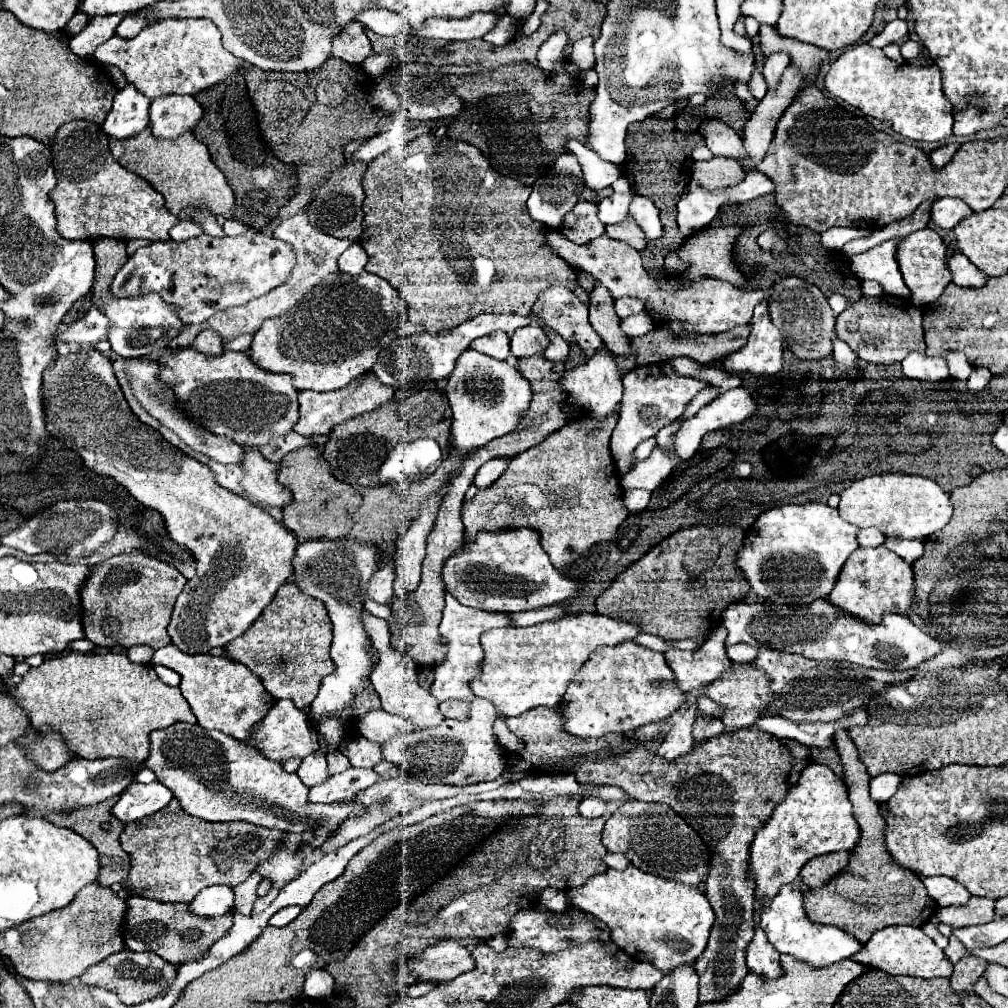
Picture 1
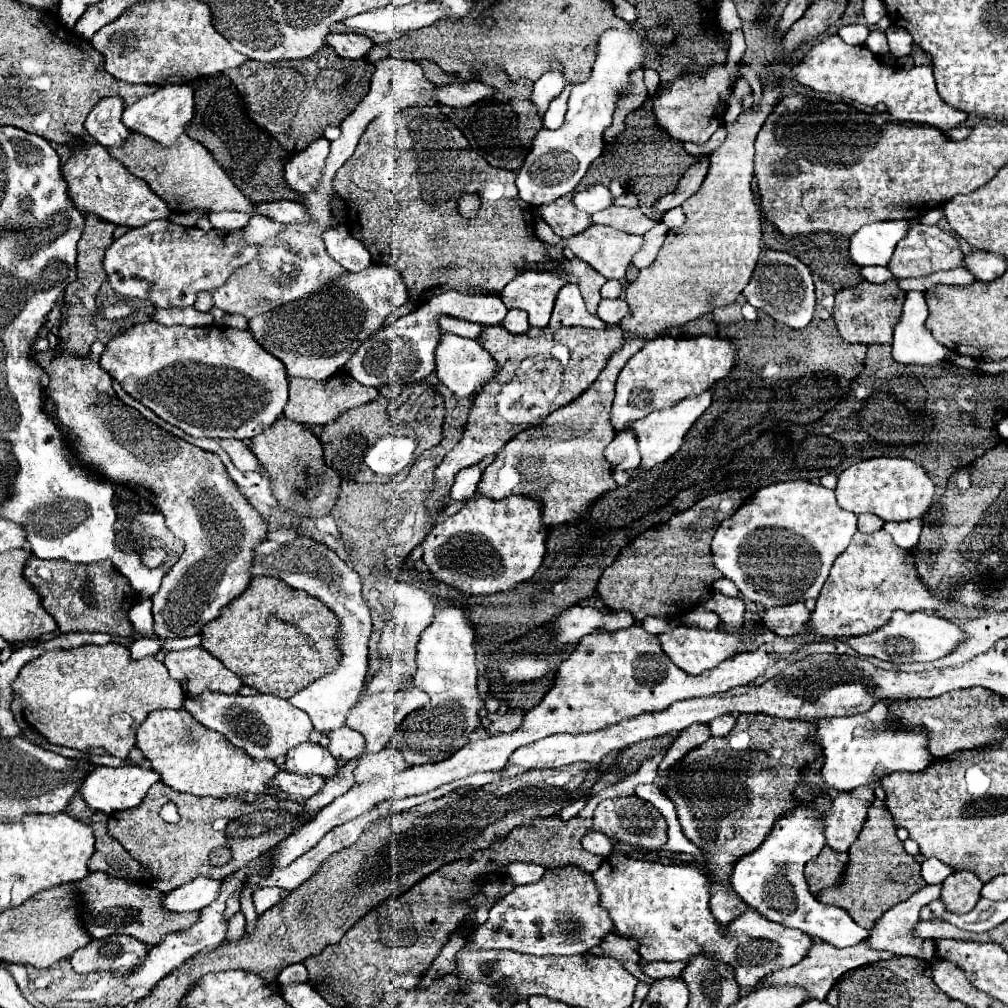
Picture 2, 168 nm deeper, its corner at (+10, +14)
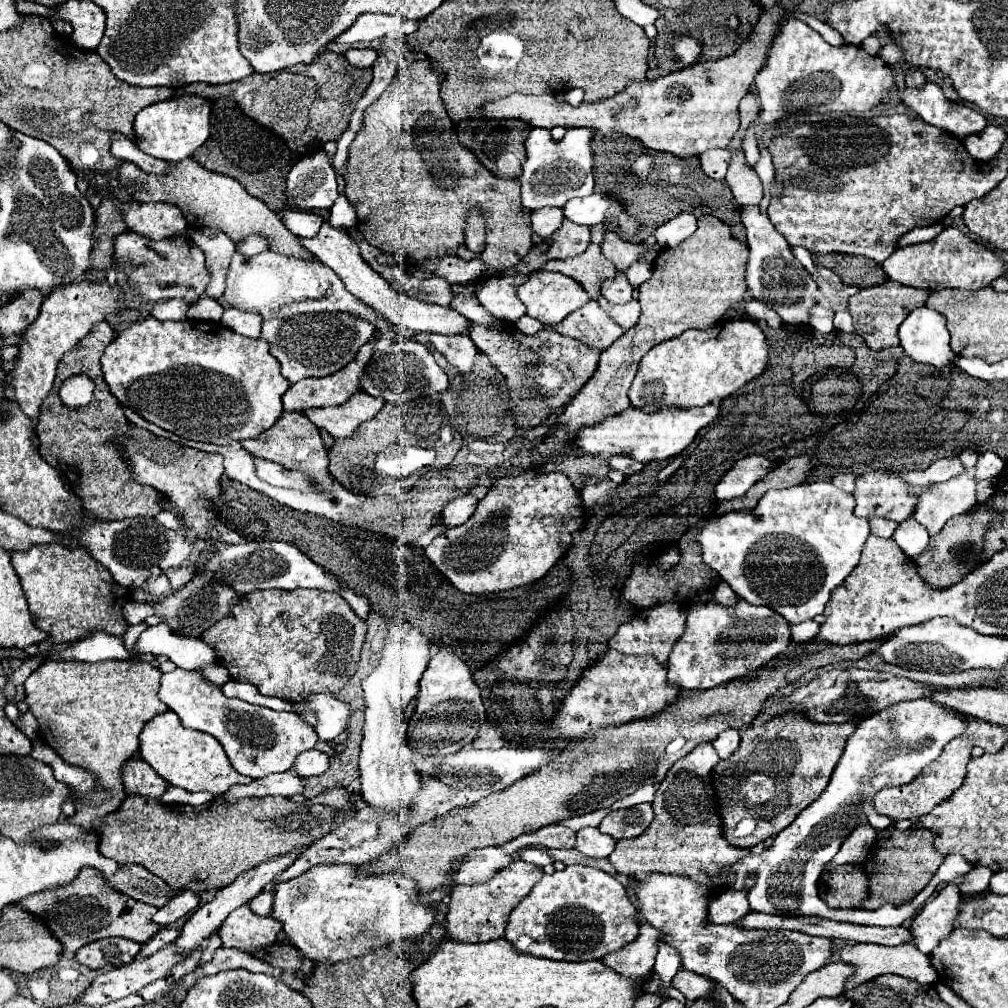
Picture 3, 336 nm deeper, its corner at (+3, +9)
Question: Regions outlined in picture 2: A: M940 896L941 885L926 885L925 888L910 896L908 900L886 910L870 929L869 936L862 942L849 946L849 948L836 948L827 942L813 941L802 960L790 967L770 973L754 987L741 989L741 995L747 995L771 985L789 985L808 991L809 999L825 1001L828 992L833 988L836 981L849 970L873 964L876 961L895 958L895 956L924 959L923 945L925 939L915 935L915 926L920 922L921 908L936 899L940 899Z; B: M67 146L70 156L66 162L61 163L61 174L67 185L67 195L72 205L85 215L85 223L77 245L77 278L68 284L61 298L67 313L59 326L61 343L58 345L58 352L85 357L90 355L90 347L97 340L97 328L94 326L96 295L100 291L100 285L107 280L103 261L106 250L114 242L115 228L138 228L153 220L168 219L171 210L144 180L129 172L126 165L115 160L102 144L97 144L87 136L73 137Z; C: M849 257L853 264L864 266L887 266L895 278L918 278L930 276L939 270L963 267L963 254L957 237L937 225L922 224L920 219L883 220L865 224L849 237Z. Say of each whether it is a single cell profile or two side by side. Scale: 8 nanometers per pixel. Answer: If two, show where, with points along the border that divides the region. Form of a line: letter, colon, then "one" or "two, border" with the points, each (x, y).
A: two, border (862, 941), (873, 949), (889, 951), (895, 955)
B: two, border (85, 215), (96, 215), (116, 226)
C: two, border (908, 221), (908, 229), (894, 246), (887, 267)

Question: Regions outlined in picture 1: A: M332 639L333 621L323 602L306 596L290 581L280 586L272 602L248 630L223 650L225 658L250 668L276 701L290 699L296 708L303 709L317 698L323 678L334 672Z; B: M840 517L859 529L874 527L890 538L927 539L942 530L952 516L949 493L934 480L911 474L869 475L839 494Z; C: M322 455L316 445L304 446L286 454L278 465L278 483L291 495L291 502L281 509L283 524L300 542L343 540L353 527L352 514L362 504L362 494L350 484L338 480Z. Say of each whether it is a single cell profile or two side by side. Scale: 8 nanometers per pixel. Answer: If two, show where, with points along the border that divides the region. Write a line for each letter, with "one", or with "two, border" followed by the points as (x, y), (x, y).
A: one
B: one
C: one

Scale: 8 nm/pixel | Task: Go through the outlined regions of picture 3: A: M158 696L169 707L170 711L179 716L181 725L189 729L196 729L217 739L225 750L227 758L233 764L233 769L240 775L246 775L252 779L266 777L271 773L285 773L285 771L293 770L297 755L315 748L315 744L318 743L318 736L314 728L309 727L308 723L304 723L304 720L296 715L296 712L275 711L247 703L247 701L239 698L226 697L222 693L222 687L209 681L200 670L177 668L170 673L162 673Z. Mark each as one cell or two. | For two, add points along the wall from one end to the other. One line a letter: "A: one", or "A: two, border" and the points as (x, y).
A: one

